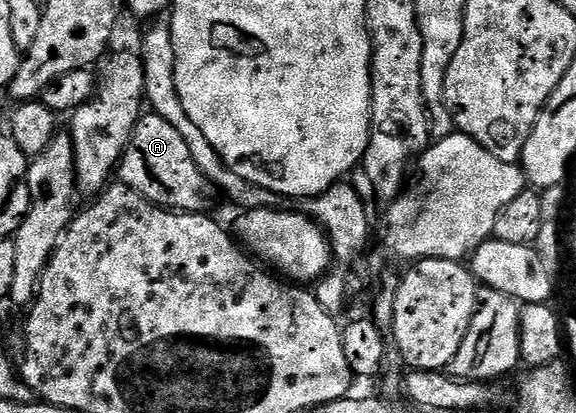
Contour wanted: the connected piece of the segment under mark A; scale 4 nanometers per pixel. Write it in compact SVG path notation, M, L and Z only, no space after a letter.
M153 112L143 113L134 125L132 136L116 167L116 174L125 185L142 194L155 206L177 210L184 214L201 214L213 211L216 187L196 166L188 145L180 133L167 120Z

